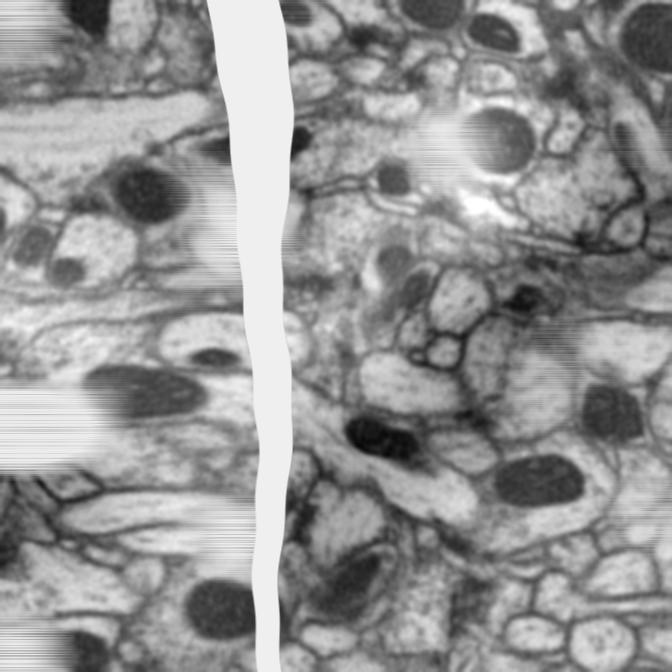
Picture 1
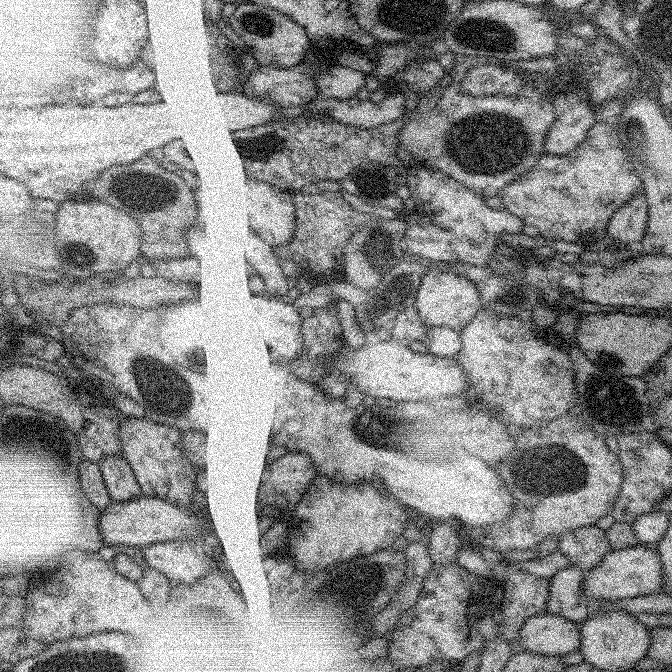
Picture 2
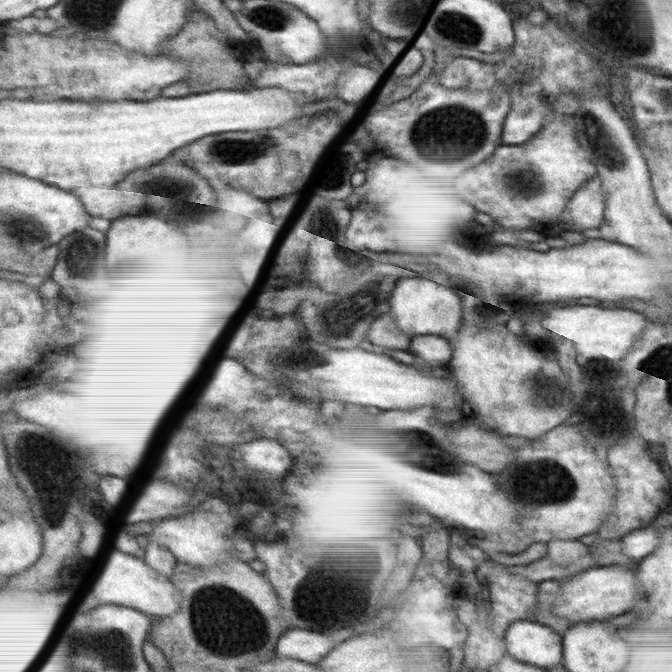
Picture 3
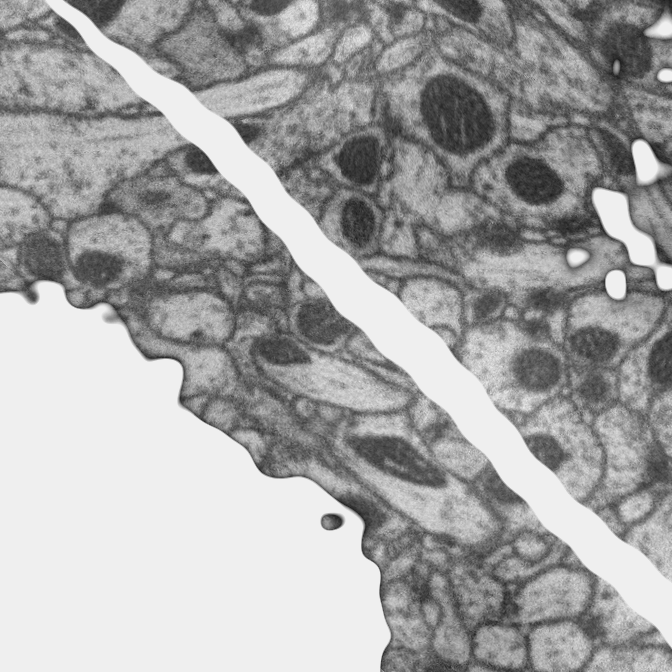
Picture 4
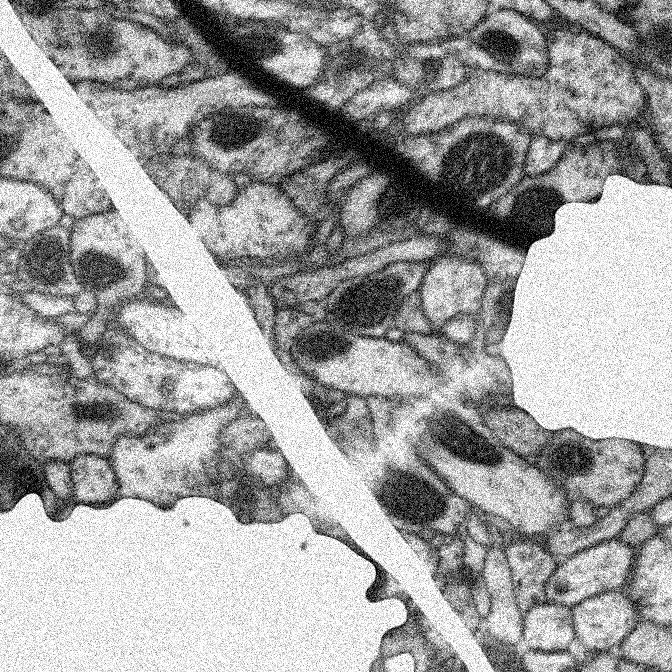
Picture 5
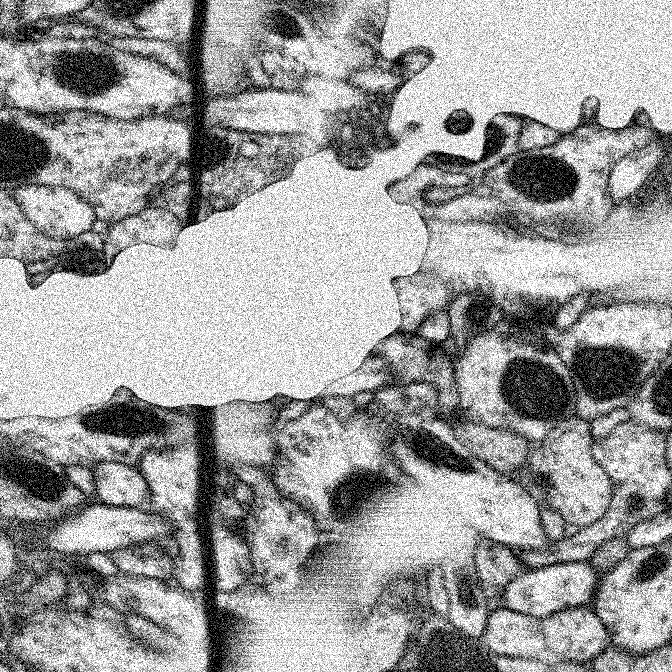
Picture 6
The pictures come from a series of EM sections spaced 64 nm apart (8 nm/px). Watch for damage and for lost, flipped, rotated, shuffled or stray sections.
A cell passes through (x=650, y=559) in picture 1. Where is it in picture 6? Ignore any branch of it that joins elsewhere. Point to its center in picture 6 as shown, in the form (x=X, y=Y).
(x=542, y=592)

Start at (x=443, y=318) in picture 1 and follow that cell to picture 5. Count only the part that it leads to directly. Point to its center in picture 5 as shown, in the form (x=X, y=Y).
(x=449, y=288)

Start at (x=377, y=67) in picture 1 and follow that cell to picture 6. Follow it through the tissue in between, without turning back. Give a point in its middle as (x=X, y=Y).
(x=375, y=80)

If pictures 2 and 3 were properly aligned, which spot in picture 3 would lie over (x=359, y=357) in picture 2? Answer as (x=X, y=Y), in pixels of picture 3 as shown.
(x=333, y=362)

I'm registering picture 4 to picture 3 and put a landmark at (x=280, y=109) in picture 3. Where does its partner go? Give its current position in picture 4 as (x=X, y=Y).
(x=276, y=88)

